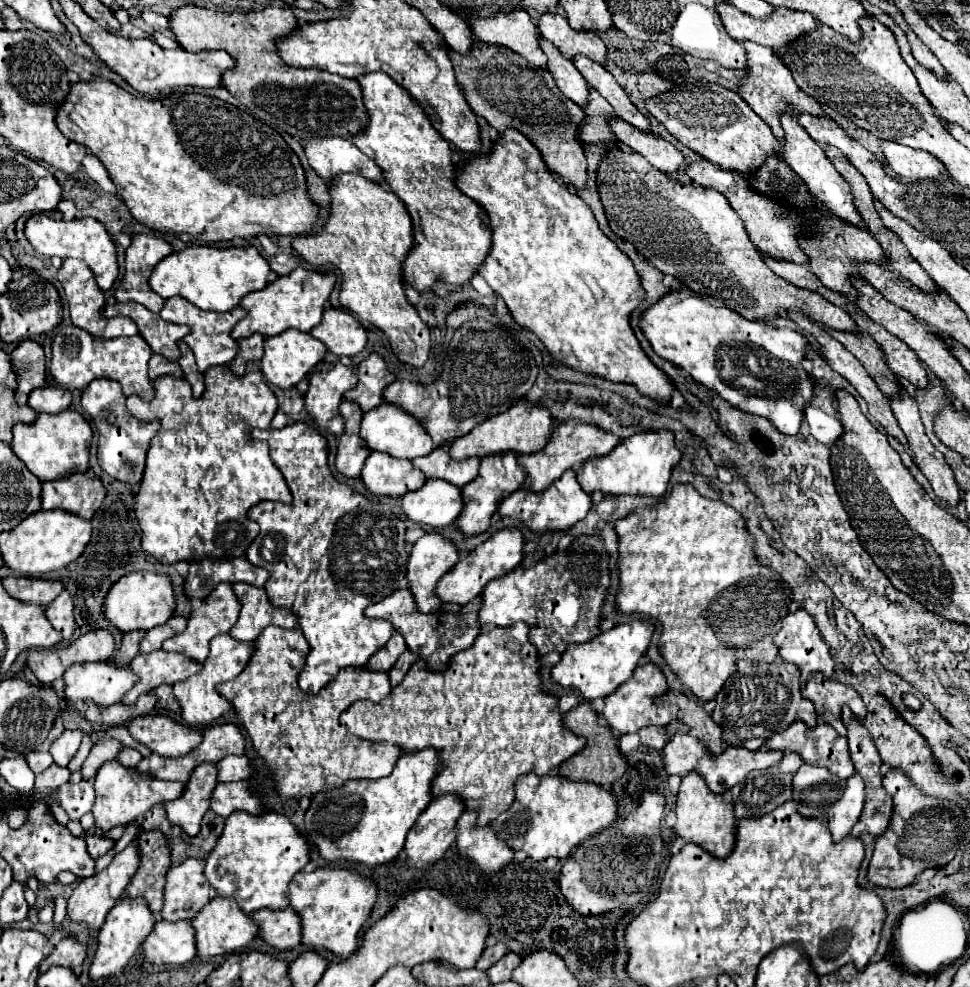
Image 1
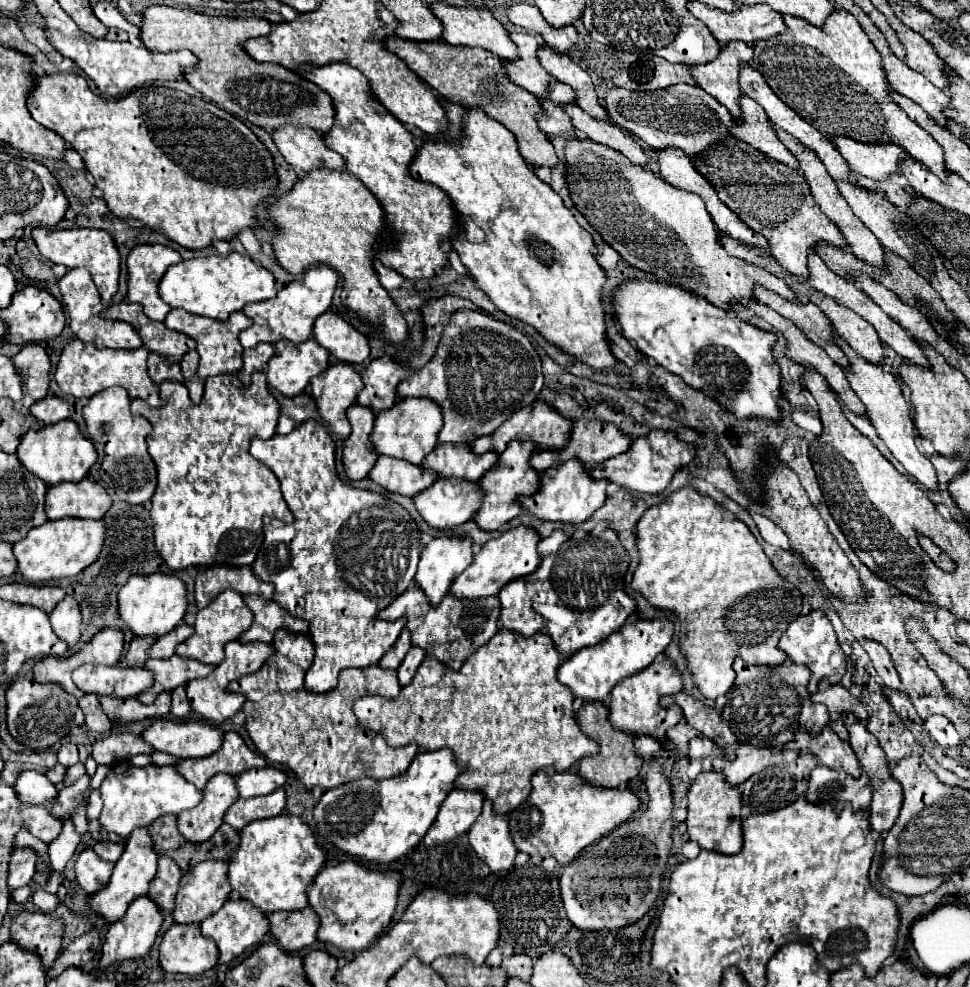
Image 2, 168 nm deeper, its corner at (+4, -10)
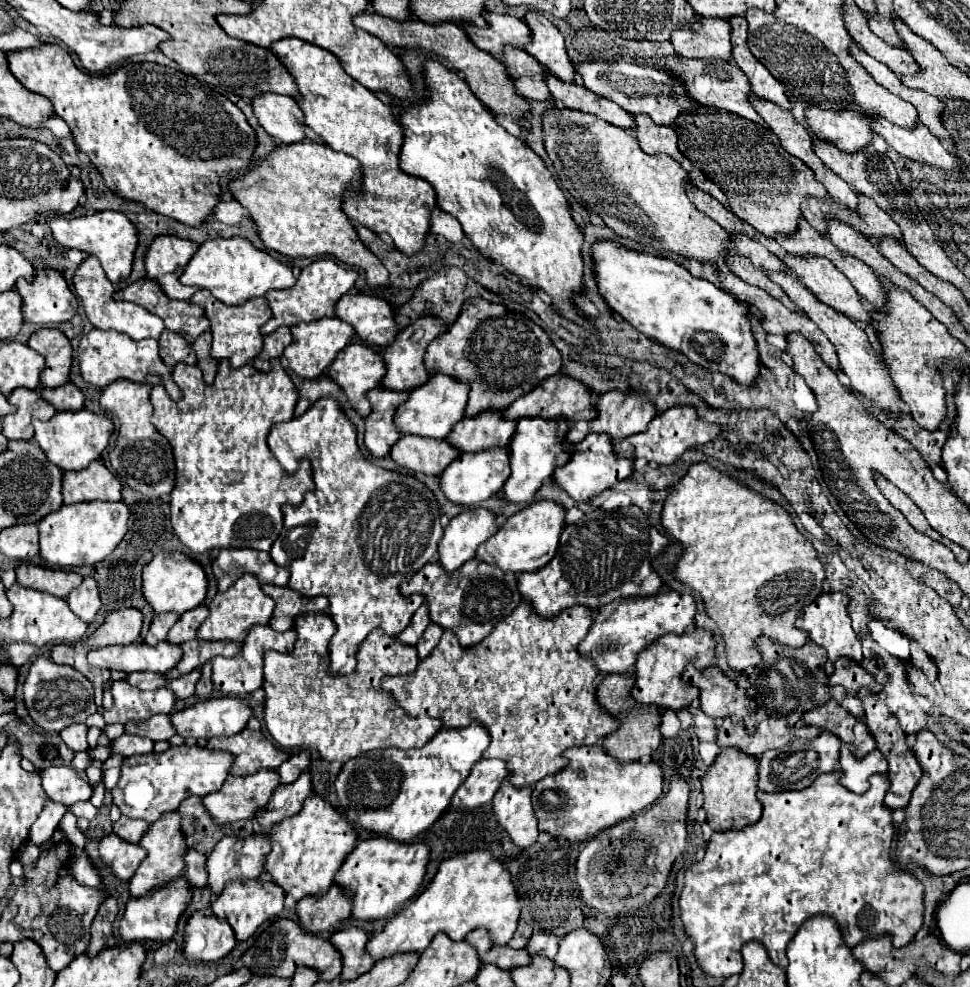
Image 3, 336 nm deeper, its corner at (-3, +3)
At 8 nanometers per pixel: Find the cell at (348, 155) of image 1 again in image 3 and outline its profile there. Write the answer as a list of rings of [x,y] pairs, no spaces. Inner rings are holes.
[[[265,93],[253,101],[253,111],[265,131],[283,145],[299,143],[309,137],[305,115],[299,103],[285,95]]]

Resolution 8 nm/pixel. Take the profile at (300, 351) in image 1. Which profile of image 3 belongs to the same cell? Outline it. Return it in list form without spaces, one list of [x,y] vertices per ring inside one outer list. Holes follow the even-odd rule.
[[[337,317],[323,319],[323,321],[313,321],[313,323],[307,323],[307,325],[295,325],[295,327],[291,327],[291,333],[293,333],[293,341],[285,349],[283,355],[289,361],[289,367],[303,379],[319,377],[329,367],[329,363],[337,357],[337,353],[353,337],[353,329],[347,323],[339,321]]]

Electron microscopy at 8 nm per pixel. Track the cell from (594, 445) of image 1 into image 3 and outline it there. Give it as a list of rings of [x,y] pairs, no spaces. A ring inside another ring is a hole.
[[[605,393],[597,399],[595,409],[597,417],[591,423],[591,431],[611,435],[611,439],[625,439],[645,431],[649,421],[657,415],[649,399],[623,393]]]

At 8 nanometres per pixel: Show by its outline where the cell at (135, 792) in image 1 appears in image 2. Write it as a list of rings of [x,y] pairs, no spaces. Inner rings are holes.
[[[130,760],[110,764],[100,792],[104,798],[100,824],[106,832],[116,832],[122,838],[128,838],[134,828],[150,826],[160,816],[190,810],[202,800],[202,790],[196,790],[196,786],[192,786],[178,770],[172,770],[172,766],[148,764],[138,768]]]

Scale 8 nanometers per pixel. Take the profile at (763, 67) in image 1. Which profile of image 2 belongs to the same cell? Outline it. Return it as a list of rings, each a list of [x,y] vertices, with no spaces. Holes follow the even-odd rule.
[[[728,42],[722,44],[720,58],[706,62],[704,66],[688,66],[696,84],[712,94],[718,102],[722,102],[734,118],[740,118],[738,98],[742,96],[738,86],[738,70],[740,62],[752,64],[752,48],[744,42]]]

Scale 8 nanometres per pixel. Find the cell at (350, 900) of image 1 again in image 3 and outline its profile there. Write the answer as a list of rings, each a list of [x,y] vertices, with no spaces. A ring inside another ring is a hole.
[[[371,837],[359,841],[355,849],[345,857],[341,869],[335,873],[335,885],[339,885],[351,897],[351,917],[361,921],[375,921],[395,915],[419,889],[429,849],[421,843],[397,843],[387,837]]]

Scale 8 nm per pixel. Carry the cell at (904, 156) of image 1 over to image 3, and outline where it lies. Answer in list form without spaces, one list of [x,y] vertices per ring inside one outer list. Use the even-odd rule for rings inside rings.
[[[811,107],[807,109],[807,119],[811,131],[819,139],[833,143],[845,153],[859,153],[873,139],[873,129],[871,129],[873,117],[859,117],[859,113],[847,113],[847,111],[835,113]]]

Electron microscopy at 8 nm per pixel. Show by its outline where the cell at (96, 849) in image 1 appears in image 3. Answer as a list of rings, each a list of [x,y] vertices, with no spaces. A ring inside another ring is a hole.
[[[121,817],[117,823],[113,823],[113,833],[119,835],[121,839],[129,841],[129,843],[137,843],[139,841],[139,833],[143,833],[143,829],[147,829],[149,823],[145,821],[135,821],[129,817]]]

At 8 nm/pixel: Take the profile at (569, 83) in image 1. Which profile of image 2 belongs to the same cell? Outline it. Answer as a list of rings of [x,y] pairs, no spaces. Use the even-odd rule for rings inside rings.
[[[510,34],[512,42],[516,42],[518,50],[520,50],[520,58],[512,60],[512,62],[504,62],[504,70],[508,70],[508,76],[512,76],[512,82],[516,82],[518,86],[522,86],[524,90],[532,92],[538,98],[546,96],[546,86],[552,80],[552,76],[548,72],[544,72],[544,68],[540,66],[538,58],[536,58],[536,50],[540,46],[538,38],[532,34]]]

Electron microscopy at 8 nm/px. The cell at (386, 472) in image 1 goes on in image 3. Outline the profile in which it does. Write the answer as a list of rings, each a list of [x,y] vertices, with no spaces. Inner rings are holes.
[[[401,437],[389,455],[399,467],[409,471],[441,475],[459,453],[455,453],[449,445],[443,445],[443,441],[427,441],[427,437]]]

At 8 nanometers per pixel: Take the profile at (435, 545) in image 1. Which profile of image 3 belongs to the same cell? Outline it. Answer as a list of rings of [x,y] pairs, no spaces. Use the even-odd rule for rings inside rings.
[[[487,509],[463,511],[443,529],[437,553],[439,563],[447,573],[457,571],[465,561],[475,557],[477,547],[497,531],[495,515]]]

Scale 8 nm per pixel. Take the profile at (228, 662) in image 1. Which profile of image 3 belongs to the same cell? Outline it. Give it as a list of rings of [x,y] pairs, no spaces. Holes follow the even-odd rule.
[[[253,625],[247,631],[247,637],[245,637],[245,641],[241,645],[241,653],[237,657],[231,657],[231,659],[213,657],[211,659],[213,687],[217,691],[221,691],[223,695],[229,695],[229,697],[247,697],[249,693],[257,691],[263,685],[263,653],[267,649],[289,653],[293,649],[293,643],[295,643],[295,631],[293,629],[289,629],[285,633],[277,633],[277,631],[269,629],[267,625]]]

